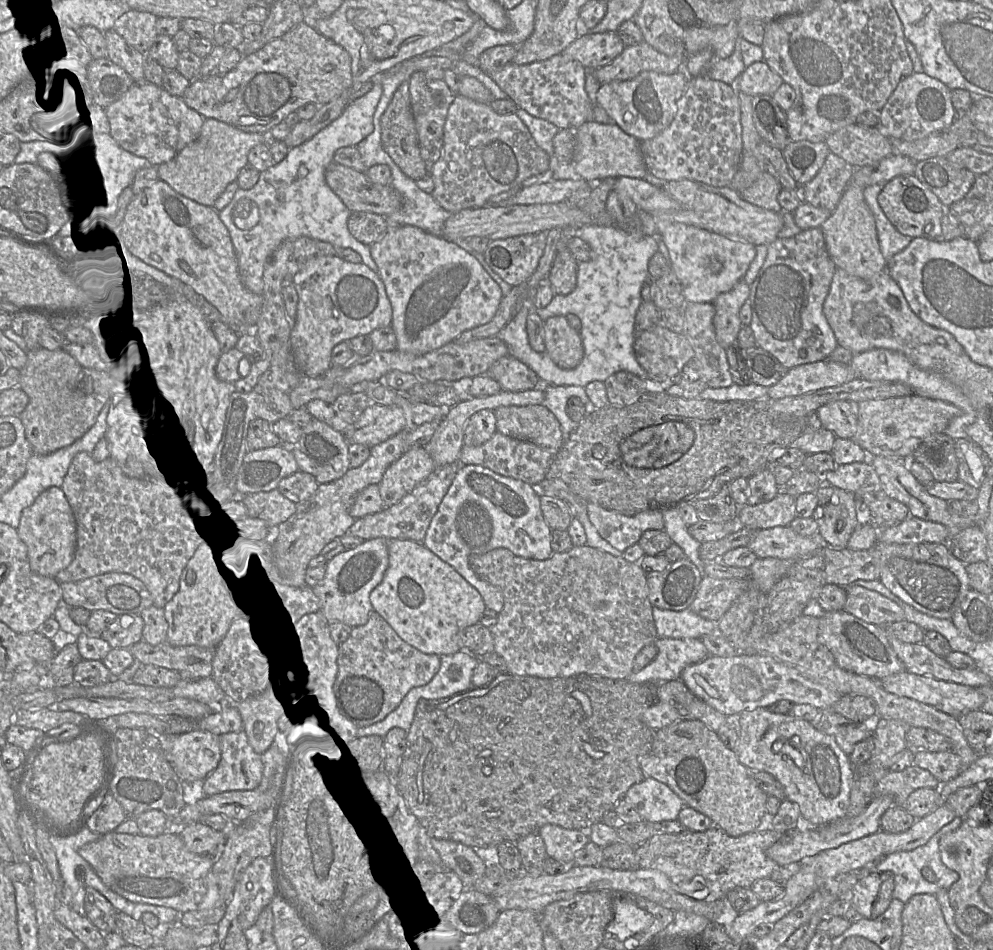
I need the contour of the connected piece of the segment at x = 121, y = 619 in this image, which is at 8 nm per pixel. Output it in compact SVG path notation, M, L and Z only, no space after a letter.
M140 614L120 615L101 635L112 648L130 648L143 639L144 621Z

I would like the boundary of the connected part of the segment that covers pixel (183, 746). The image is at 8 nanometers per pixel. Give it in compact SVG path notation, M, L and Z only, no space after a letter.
M195 729L169 739L169 762L182 782L204 780L220 760L219 735Z

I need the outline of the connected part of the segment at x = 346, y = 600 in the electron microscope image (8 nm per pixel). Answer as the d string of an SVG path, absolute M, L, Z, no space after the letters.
M385 538L366 540L327 562L323 580L313 587L316 613L327 624L340 622L354 628L367 623L374 611L369 595L381 583L389 566L388 543Z

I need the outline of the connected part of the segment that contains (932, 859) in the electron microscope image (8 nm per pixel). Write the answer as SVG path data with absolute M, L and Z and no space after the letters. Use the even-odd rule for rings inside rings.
M956 816L950 823L943 826L933 837L931 837L926 844L911 851L892 853L875 864L875 870L877 872L893 873L895 883L893 898L899 899L906 904L911 897L917 894L933 894L936 896L939 890L948 890L952 884L959 879L958 873L947 868L942 863L939 852L939 841L944 835L957 830L964 819L965 818ZM924 867L929 867L933 871L935 874L934 882L929 882L923 877L922 869Z

